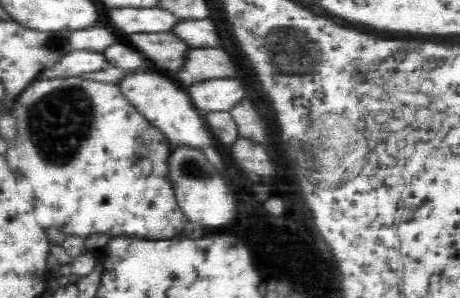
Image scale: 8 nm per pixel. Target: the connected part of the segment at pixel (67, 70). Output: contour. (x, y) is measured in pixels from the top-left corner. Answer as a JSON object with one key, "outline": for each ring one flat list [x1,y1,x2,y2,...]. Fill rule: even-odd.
{"outline":[[88,50,71,51,67,57,61,57,51,69,45,69,41,75,47,79,79,77,81,73,95,73,101,70,105,63,103,53,93,53]]}

